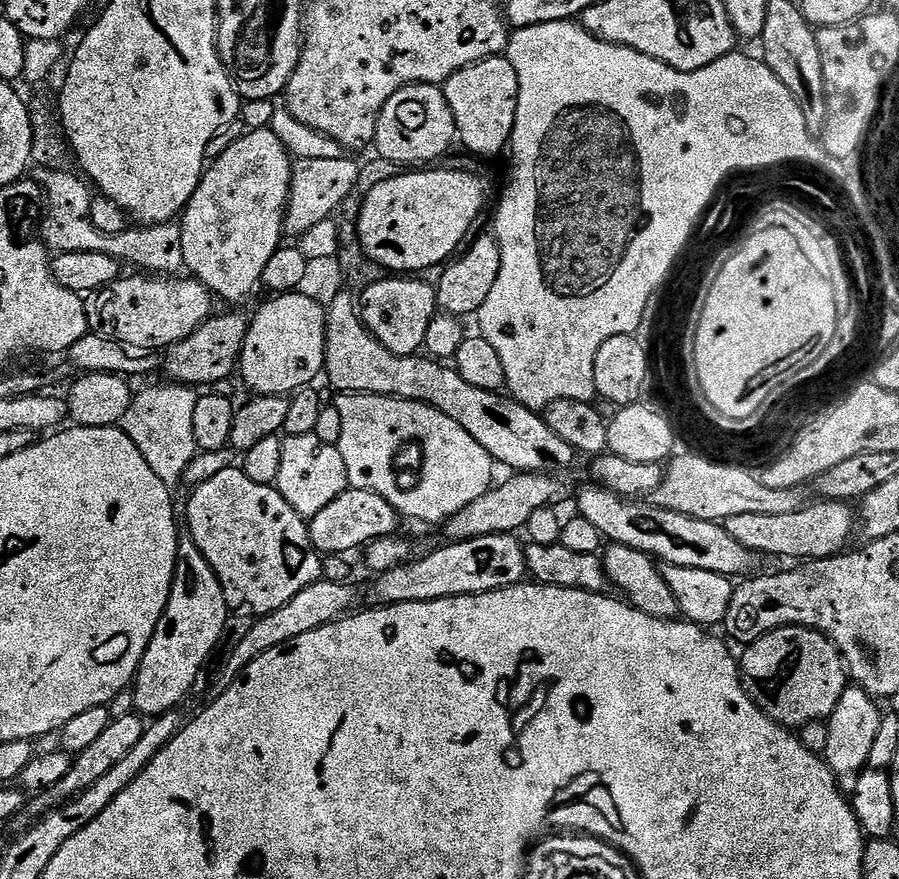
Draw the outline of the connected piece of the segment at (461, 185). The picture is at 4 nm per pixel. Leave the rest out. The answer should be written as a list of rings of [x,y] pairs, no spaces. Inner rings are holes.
[[[435,168],[406,170],[398,178],[378,182],[378,186],[374,186],[374,190],[370,190],[370,194],[366,194],[362,202],[360,216],[357,218],[361,248],[369,259],[380,264],[389,273],[424,274],[420,272],[435,264],[443,265],[469,239],[468,231],[484,208],[482,177],[475,176],[472,172],[455,172],[452,168]]]

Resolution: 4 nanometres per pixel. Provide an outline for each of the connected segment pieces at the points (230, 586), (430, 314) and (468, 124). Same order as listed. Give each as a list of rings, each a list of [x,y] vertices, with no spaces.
[[[243,467],[224,468],[221,472],[213,474],[209,480],[204,480],[192,492],[192,497],[188,500],[188,528],[187,535],[192,537],[194,543],[198,546],[198,550],[202,550],[202,554],[206,558],[206,562],[210,562],[210,566],[214,570],[214,574],[218,578],[218,582],[222,586],[222,594],[226,598],[229,609],[233,613],[259,618],[270,614],[274,610],[278,610],[278,606],[286,606],[290,602],[290,598],[294,598],[294,594],[298,594],[306,586],[315,584],[321,579],[324,568],[321,553],[317,552],[316,547],[312,544],[312,539],[308,533],[309,521],[297,514],[290,506],[290,502],[286,502],[286,498],[282,498],[282,494],[271,484],[259,484],[258,482],[250,482],[250,478],[246,478]]]
[[[385,278],[358,296],[360,319],[386,350],[399,356],[415,356],[423,349],[426,330],[430,330],[430,322],[438,315],[435,287],[420,280],[423,279]]]
[[[507,55],[474,62],[454,73],[442,87],[454,114],[456,135],[466,151],[476,156],[496,156],[511,145],[514,118],[518,114],[518,74],[514,74]]]

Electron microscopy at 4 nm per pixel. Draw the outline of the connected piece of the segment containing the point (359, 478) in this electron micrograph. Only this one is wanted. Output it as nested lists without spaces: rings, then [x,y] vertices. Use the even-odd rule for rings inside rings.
[[[340,394],[335,398],[337,400],[334,400],[334,406],[338,410],[338,415],[342,417],[342,438],[338,447],[342,454],[342,462],[346,462],[349,488],[382,494],[382,498],[386,498],[386,502],[390,502],[390,506],[394,506],[401,517],[408,519],[409,516],[410,519],[421,520],[424,524],[439,525],[458,510],[462,510],[462,506],[470,506],[474,498],[480,498],[493,487],[492,456],[486,450],[482,450],[482,446],[478,446],[478,442],[474,442],[474,438],[466,434],[462,426],[448,420],[446,414],[417,400],[398,400],[395,396]],[[413,442],[418,442],[424,452],[424,461],[418,469],[420,481],[413,488],[400,488],[393,467],[396,452]]]

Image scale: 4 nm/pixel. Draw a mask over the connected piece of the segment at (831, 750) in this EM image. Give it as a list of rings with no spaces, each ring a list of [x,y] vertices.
[[[849,686],[844,689],[842,698],[838,698],[838,706],[827,718],[830,739],[826,742],[826,750],[822,759],[828,769],[836,776],[841,792],[851,794],[854,786],[858,786],[861,770],[866,766],[866,758],[870,758],[870,750],[874,746],[874,738],[878,735],[878,726],[882,715],[877,701],[866,689]]]

